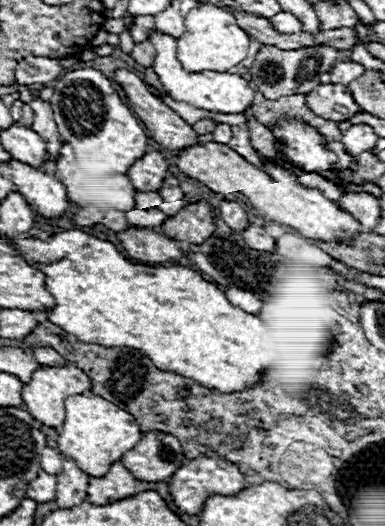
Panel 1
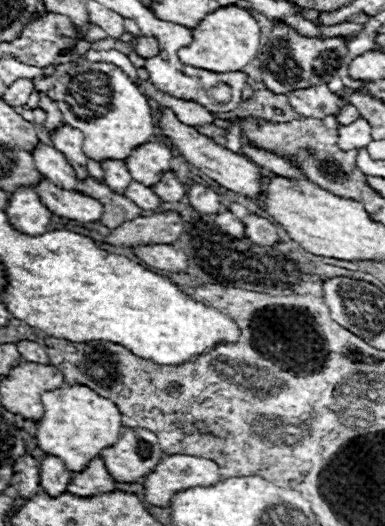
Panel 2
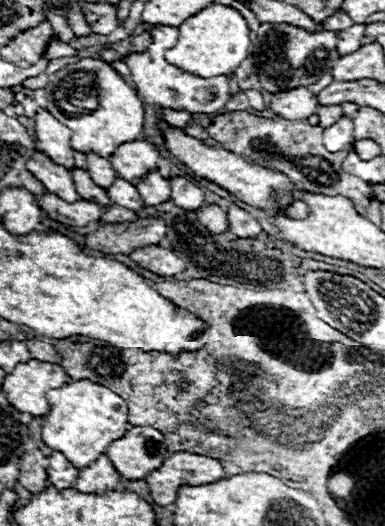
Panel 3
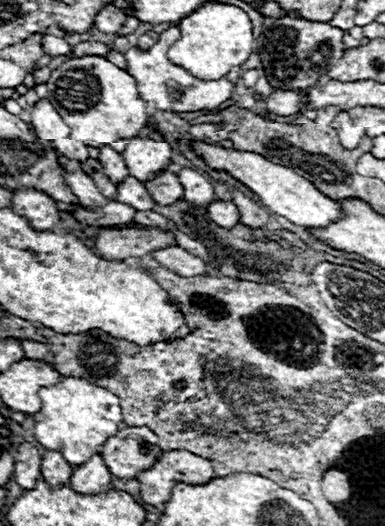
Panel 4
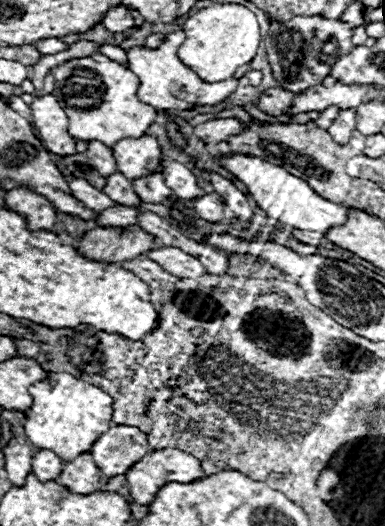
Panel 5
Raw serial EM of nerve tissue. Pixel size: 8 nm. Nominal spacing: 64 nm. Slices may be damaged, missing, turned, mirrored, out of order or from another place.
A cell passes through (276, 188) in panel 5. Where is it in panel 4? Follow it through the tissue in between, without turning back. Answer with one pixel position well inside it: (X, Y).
(287, 194)

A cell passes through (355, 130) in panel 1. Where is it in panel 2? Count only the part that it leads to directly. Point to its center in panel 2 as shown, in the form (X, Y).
(357, 135)

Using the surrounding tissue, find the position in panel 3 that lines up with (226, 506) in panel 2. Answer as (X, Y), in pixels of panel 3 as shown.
(236, 505)

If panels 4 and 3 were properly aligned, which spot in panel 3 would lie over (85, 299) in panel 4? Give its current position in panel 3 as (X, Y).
(68, 300)

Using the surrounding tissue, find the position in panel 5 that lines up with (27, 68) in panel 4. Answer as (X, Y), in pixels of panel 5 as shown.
(34, 68)

